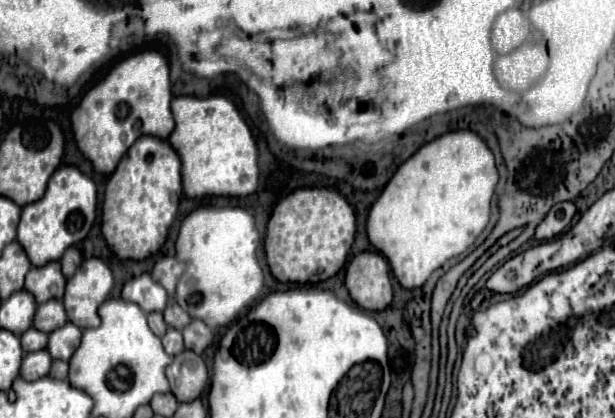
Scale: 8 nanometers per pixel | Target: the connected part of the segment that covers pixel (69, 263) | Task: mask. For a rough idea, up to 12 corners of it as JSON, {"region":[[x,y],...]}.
{"region":[[76,247],[68,249],[60,259],[64,277],[72,277],[82,261]]}

